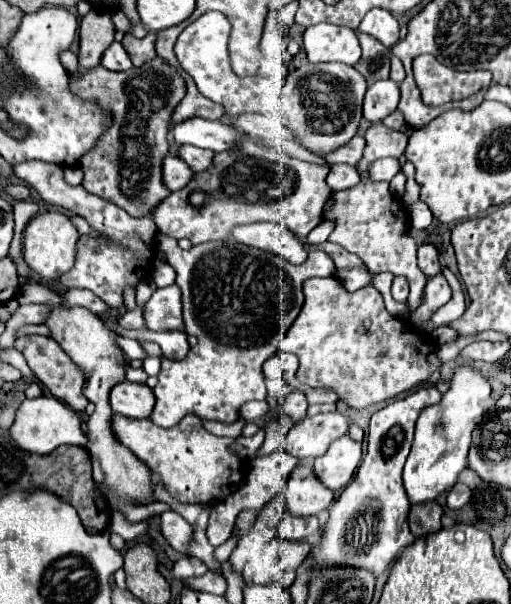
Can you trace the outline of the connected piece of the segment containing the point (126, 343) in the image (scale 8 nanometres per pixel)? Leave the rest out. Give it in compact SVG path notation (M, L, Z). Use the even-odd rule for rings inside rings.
M119 336L117 338L117 344L121 346L121 350L125 352L125 356L129 358L129 360L135 360L135 358L141 358L141 360L145 360L149 354L141 348L141 344L137 342L137 340L131 340L131 338L125 338L125 336Z

